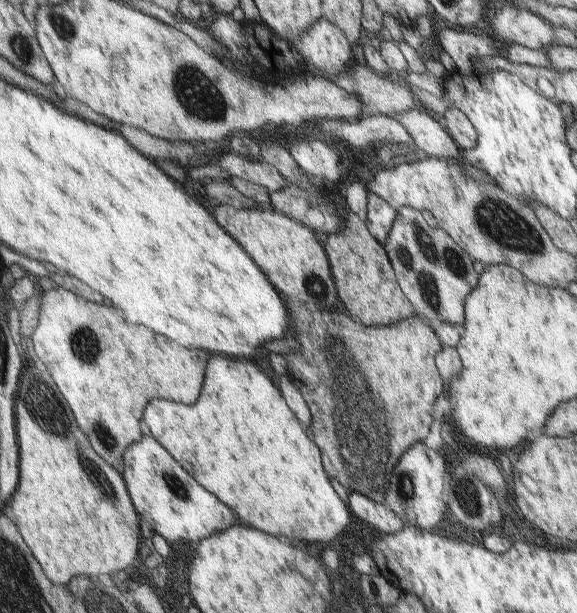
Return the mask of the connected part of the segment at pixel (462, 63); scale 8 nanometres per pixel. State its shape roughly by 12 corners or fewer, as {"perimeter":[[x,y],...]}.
{"perimeter":[[434,33],[456,72],[473,73],[471,56],[505,56],[506,45],[489,36]]}

